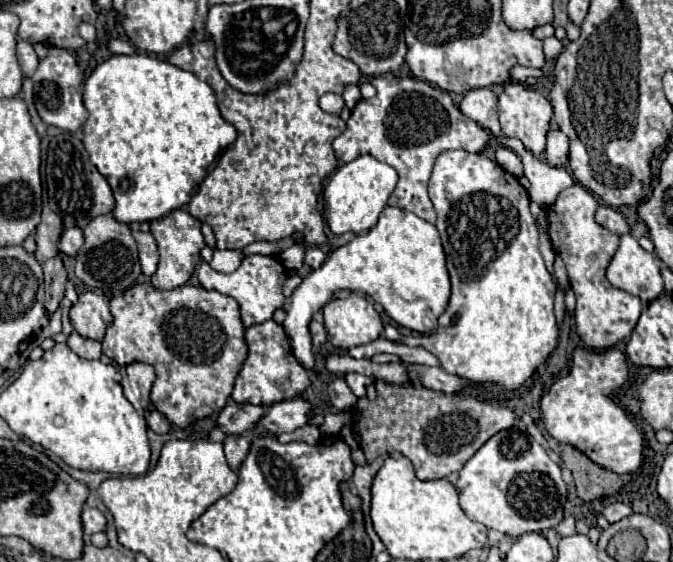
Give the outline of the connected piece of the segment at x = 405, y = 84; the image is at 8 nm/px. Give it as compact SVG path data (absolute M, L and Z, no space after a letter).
M389 72L371 78L369 82L375 86L377 94L355 106L345 132L333 140L335 156L339 156L341 162L351 162L361 154L371 154L373 158L393 166L399 174L399 182L389 196L389 206L409 210L433 224L437 216L427 194L427 182L437 156L445 150L481 154L485 152L491 136L477 122L461 114L445 90L433 88L419 78L401 78Z

